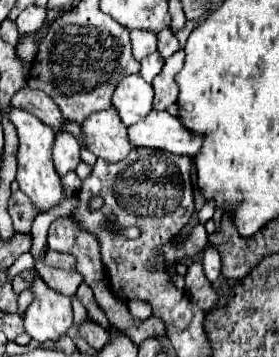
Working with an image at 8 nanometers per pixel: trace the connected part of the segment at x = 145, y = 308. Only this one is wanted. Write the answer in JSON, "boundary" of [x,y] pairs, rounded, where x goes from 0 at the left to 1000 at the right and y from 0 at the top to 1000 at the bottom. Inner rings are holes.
{"boundary":[[[462,840],[455,846],[455,857],[462,857],[462,874],[470,874],[470,885],[477,891],[498,891],[498,896],[527,896],[534,885],[541,885],[541,857],[527,852],[527,846],[484,846],[484,840]]]}

